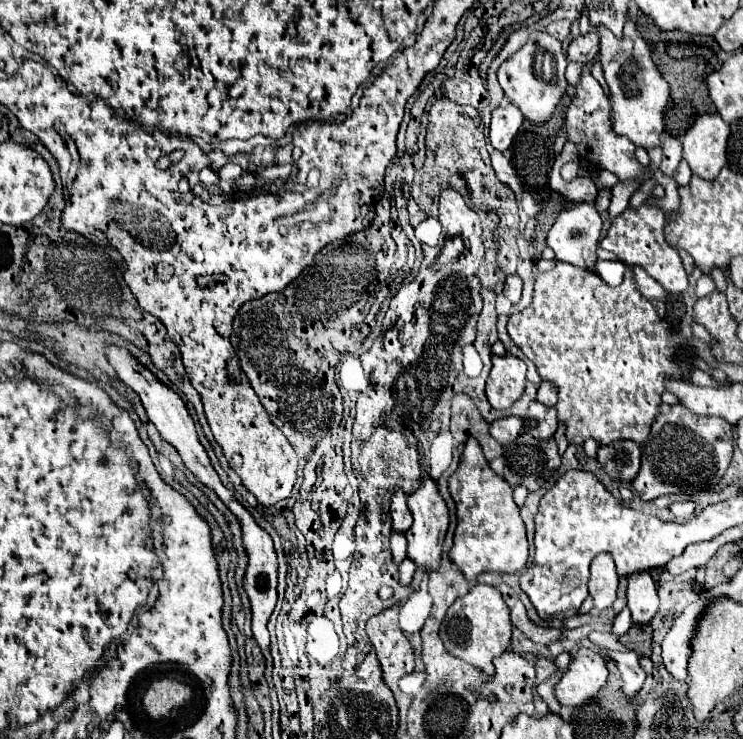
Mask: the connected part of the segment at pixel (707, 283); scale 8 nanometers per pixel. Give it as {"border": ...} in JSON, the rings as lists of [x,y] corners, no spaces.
{"border":[[[701,275],[699,281],[697,281],[697,287],[695,287],[695,293],[697,293],[697,297],[705,297],[705,295],[713,293],[715,289],[716,286],[713,283],[713,279],[709,275]]]}

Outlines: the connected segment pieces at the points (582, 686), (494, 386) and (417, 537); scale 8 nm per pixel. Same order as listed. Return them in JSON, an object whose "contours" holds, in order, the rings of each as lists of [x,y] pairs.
{"contours":[[[[581,647],[577,655],[573,655],[567,673],[557,683],[555,697],[561,705],[583,705],[599,693],[605,681],[605,657],[591,647]]],[[[493,355],[493,367],[487,379],[487,399],[495,409],[509,409],[525,389],[527,365],[515,355]]],[[[423,467],[423,477],[421,477],[421,485],[415,493],[411,493],[407,497],[407,505],[413,513],[413,525],[411,529],[405,533],[409,547],[407,547],[407,557],[411,557],[421,569],[431,571],[439,567],[439,559],[441,559],[441,545],[449,527],[449,509],[445,499],[439,493],[439,487],[435,483],[435,479],[429,475],[429,471]]]]}

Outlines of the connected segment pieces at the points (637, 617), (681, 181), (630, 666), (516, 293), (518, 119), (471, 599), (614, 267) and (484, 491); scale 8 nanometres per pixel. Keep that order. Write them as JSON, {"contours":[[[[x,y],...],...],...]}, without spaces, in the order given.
{"contours":[[[[649,571],[633,573],[627,579],[629,579],[627,605],[631,609],[631,619],[633,619],[633,623],[649,623],[659,609],[655,581],[649,575]]],[[[681,161],[673,177],[675,177],[675,181],[677,181],[677,185],[679,185],[679,187],[689,185],[689,181],[691,181],[691,169],[689,169],[689,165],[687,165],[685,161]]],[[[603,649],[601,651],[605,657],[609,655],[609,657],[613,657],[615,661],[617,661],[617,665],[619,665],[619,669],[621,669],[621,677],[623,677],[623,693],[633,701],[633,699],[637,699],[637,695],[639,695],[639,691],[641,691],[641,687],[643,687],[643,683],[645,683],[645,671],[641,669],[641,665],[639,665],[639,659],[637,659],[637,655],[633,653],[633,651],[629,651],[629,653],[619,653],[619,651],[607,651],[607,649]]],[[[509,275],[507,281],[505,281],[503,295],[505,295],[511,303],[519,303],[519,299],[521,299],[521,289],[523,289],[521,277],[519,277],[519,275]]],[[[505,103],[505,105],[497,107],[491,115],[491,133],[489,133],[491,145],[497,151],[509,149],[509,145],[511,145],[513,137],[517,135],[521,123],[523,123],[521,111],[517,111],[513,103]]],[[[475,585],[465,597],[459,597],[449,607],[445,619],[441,621],[439,637],[447,653],[477,667],[487,675],[487,679],[491,679],[495,673],[493,659],[511,647],[511,633],[513,633],[511,611],[503,601],[501,593],[491,585]]],[[[599,261],[595,265],[595,273],[607,283],[607,285],[621,285],[625,275],[625,265],[621,261]]],[[[469,437],[465,443],[459,469],[449,477],[449,493],[457,505],[455,543],[449,557],[461,569],[461,573],[469,581],[475,581],[475,577],[485,571],[521,571],[529,557],[529,545],[525,523],[519,515],[519,507],[513,501],[513,489],[489,467],[485,455],[481,453],[481,445],[473,437]]]]}

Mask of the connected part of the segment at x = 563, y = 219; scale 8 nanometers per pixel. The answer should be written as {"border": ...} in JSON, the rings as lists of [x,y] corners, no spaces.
{"border":[[[579,203],[559,213],[547,235],[547,245],[555,251],[555,259],[567,261],[581,269],[593,269],[599,231],[601,217],[595,207]]]}

